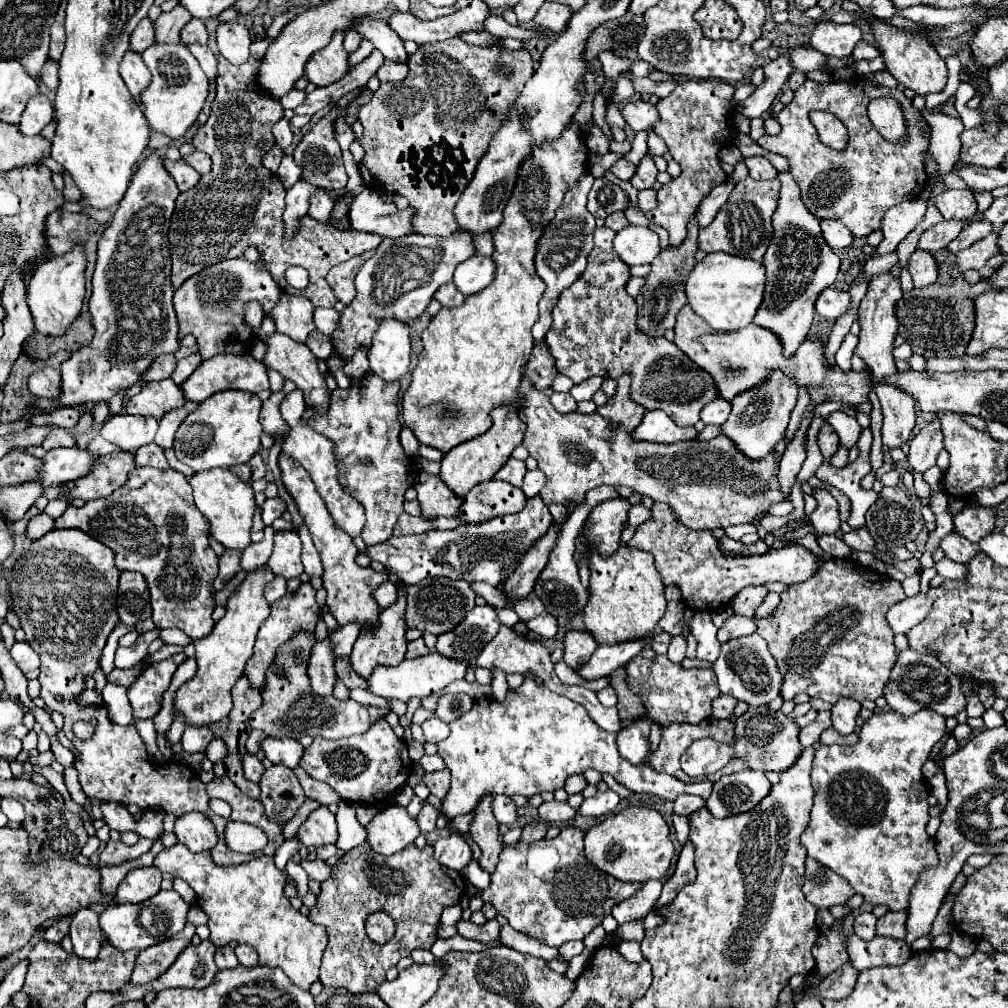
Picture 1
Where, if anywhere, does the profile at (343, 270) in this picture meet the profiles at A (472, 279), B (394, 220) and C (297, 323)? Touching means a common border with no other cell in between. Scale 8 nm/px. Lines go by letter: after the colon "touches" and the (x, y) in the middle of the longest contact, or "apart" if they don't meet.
A: apart
B: apart
C: apart

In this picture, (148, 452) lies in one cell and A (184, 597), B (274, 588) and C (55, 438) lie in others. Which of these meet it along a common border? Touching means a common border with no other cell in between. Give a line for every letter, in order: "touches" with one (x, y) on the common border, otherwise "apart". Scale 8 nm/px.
A: touches (153, 467)
B: apart
C: apart

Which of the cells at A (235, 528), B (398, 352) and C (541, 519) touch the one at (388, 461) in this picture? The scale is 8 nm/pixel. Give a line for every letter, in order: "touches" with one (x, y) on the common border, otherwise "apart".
A: apart
B: touches (382, 379)
C: touches (380, 542)

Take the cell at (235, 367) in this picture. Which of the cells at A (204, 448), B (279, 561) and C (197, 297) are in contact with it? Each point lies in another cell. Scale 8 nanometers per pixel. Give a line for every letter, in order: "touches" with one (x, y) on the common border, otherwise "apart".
A: touches (227, 390)
B: apart
C: touches (226, 352)

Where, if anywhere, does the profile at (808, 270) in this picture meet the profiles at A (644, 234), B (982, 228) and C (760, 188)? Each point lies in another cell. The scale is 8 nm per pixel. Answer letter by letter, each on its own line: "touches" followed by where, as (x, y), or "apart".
A: apart
B: apart
C: touches (772, 217)

